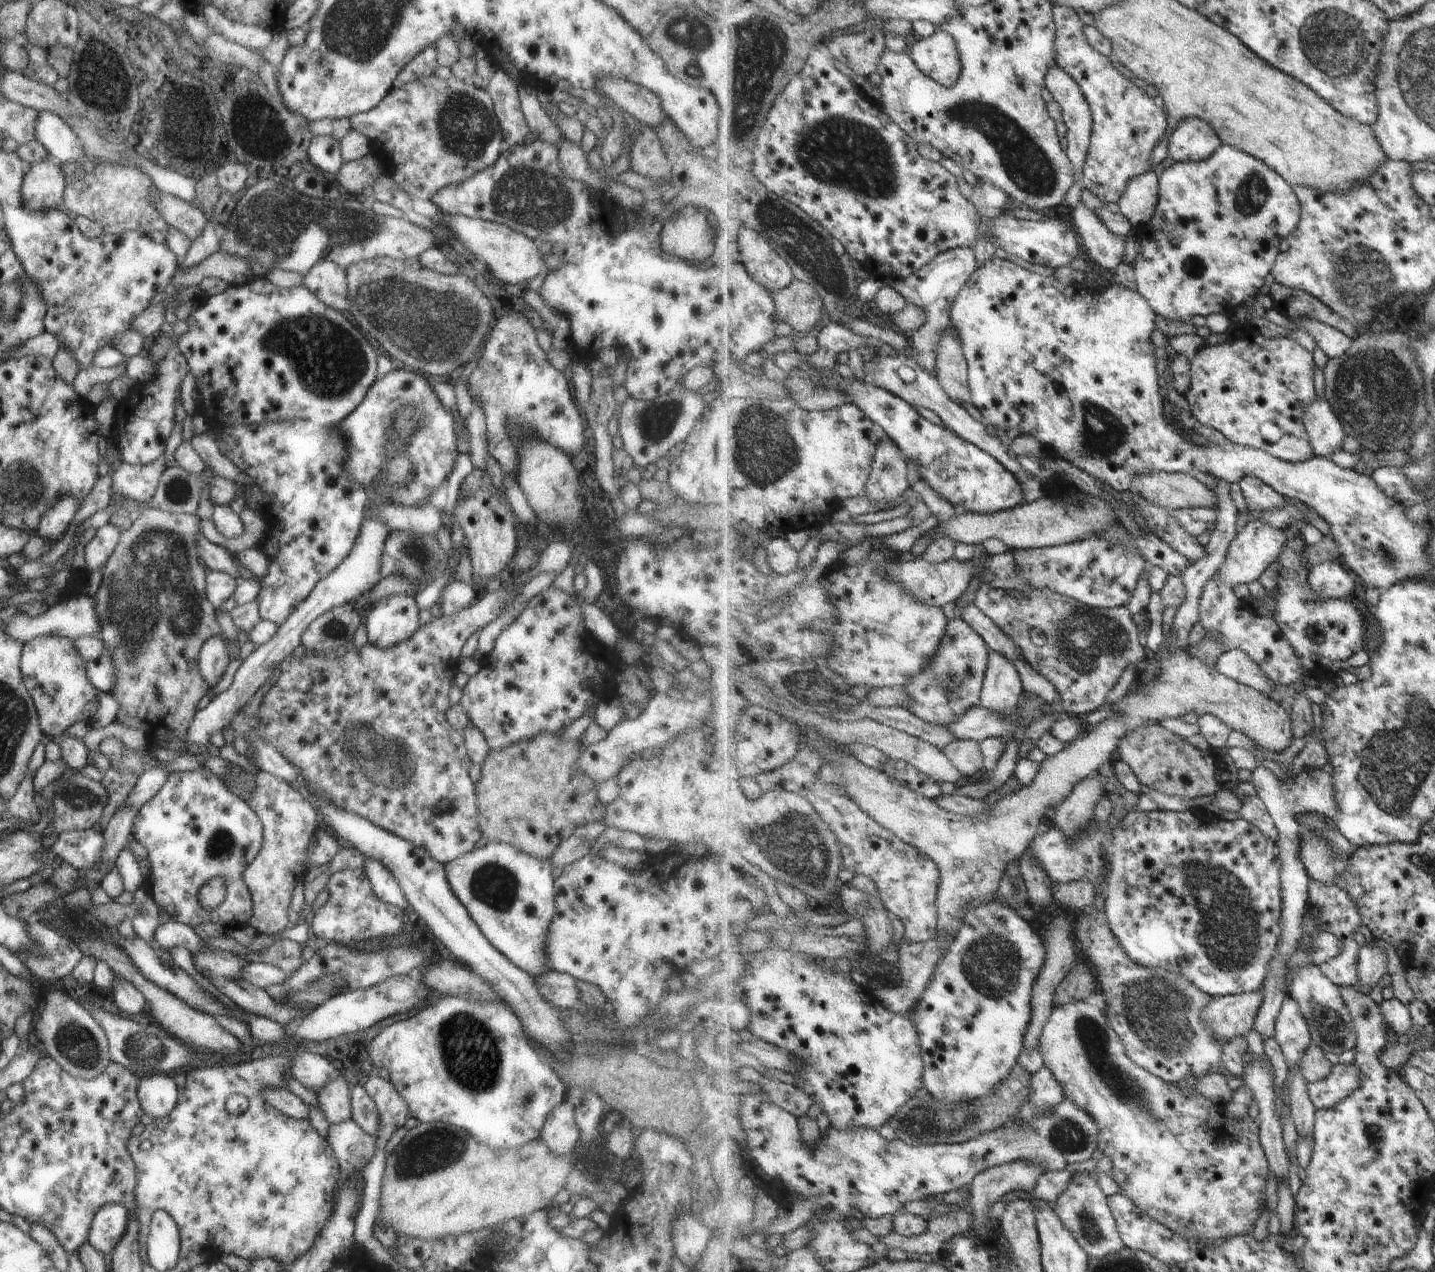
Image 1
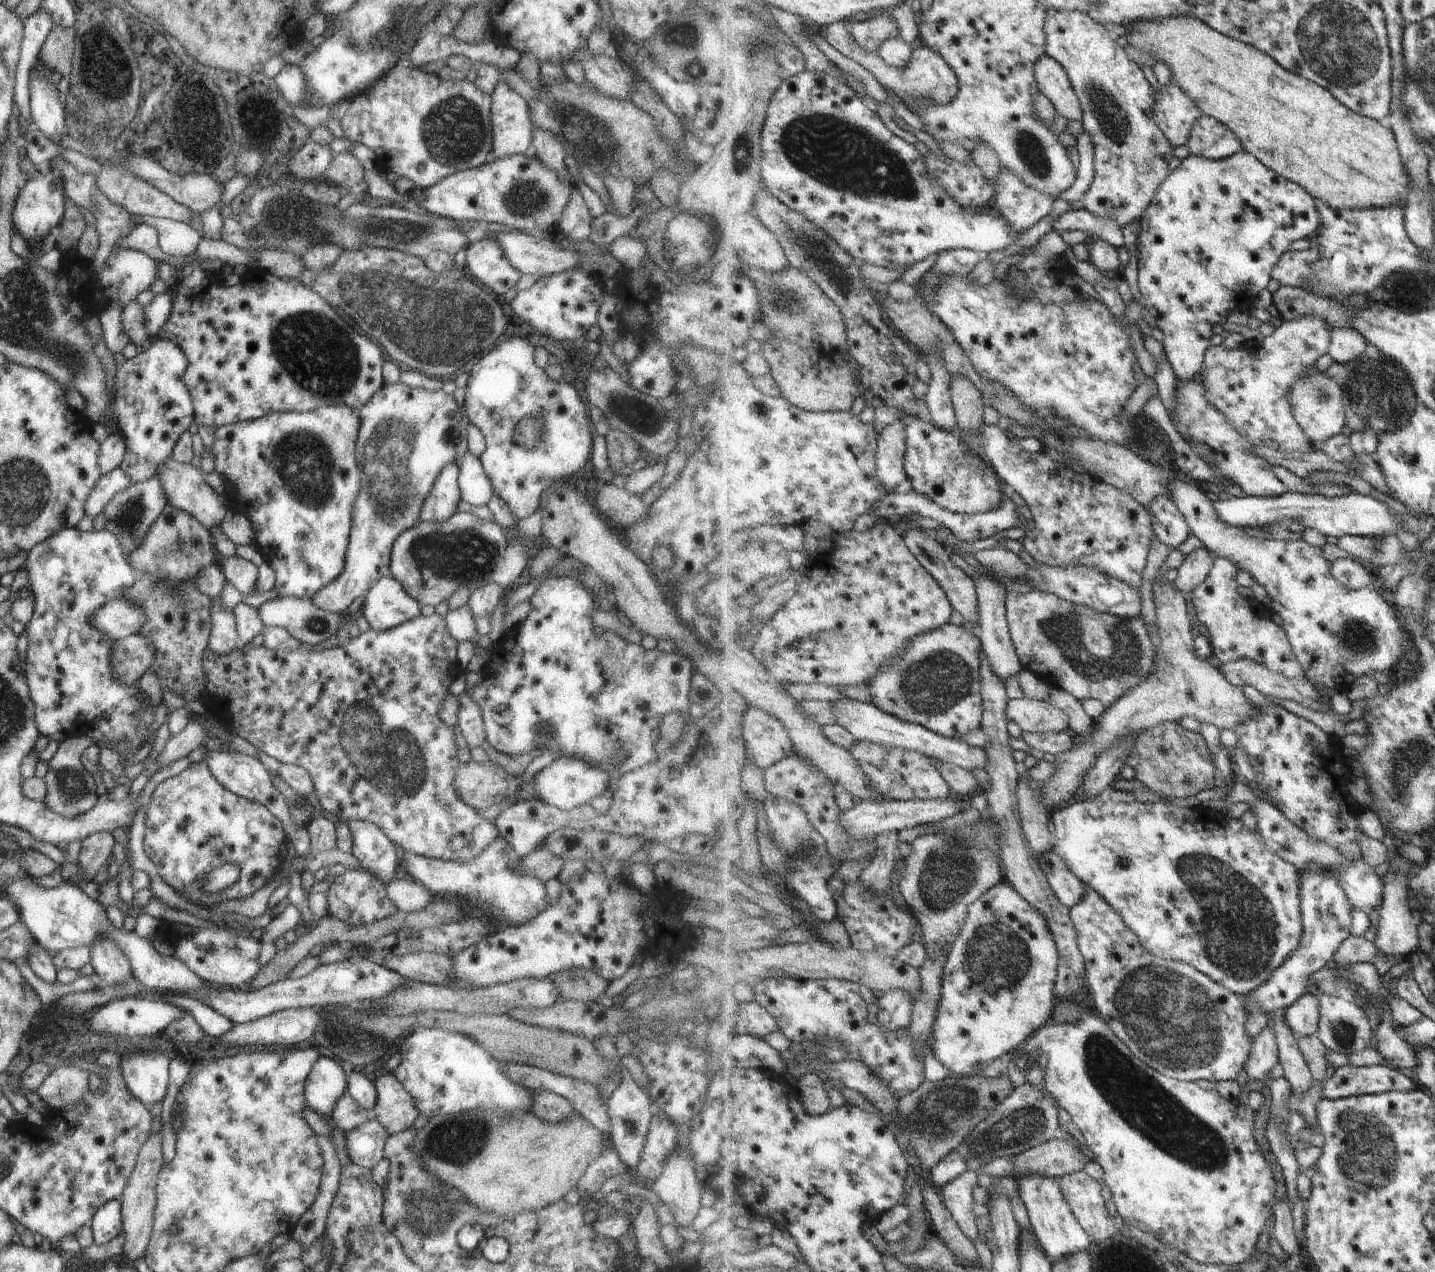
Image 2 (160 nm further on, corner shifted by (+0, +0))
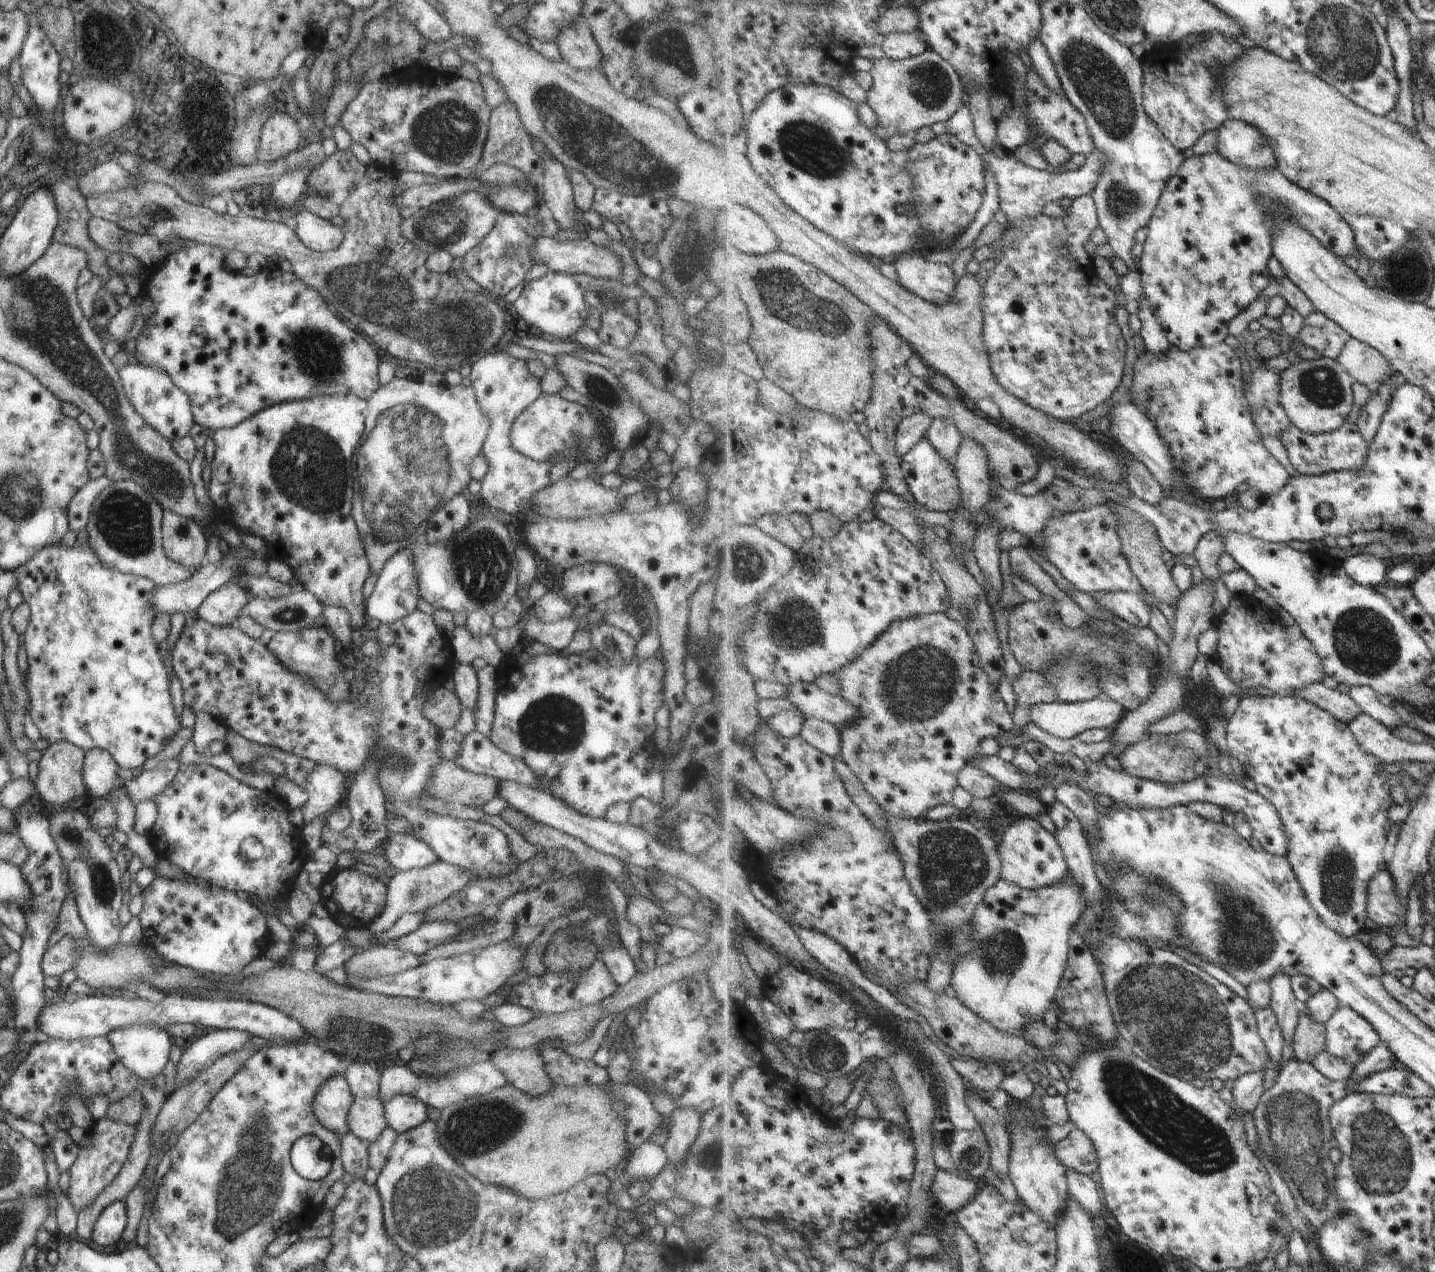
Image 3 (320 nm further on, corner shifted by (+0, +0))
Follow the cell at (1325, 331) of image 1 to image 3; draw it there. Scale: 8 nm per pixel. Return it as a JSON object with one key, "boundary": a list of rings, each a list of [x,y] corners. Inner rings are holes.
{"boundary":[[[1349,339],[1337,359],[1355,381],[1371,388],[1394,380],[1396,370],[1384,354],[1357,339]]]}

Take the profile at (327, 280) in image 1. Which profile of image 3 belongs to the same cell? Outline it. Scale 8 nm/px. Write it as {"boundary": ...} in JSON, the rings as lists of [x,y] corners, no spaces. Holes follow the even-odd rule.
{"boundary":[[[301,210],[295,216],[295,234],[312,251],[328,251],[339,246],[343,238],[339,226],[333,226],[328,220],[319,218],[309,211]]]}

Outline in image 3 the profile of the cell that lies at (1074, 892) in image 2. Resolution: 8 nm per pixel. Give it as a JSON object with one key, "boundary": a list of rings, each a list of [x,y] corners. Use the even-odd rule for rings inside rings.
{"boundary":[[[1019,817],[1006,826],[998,847],[1002,862],[1000,878],[1021,888],[1043,888],[1066,879],[1070,872],[1063,849],[1054,833],[1045,830],[1033,817]]]}

